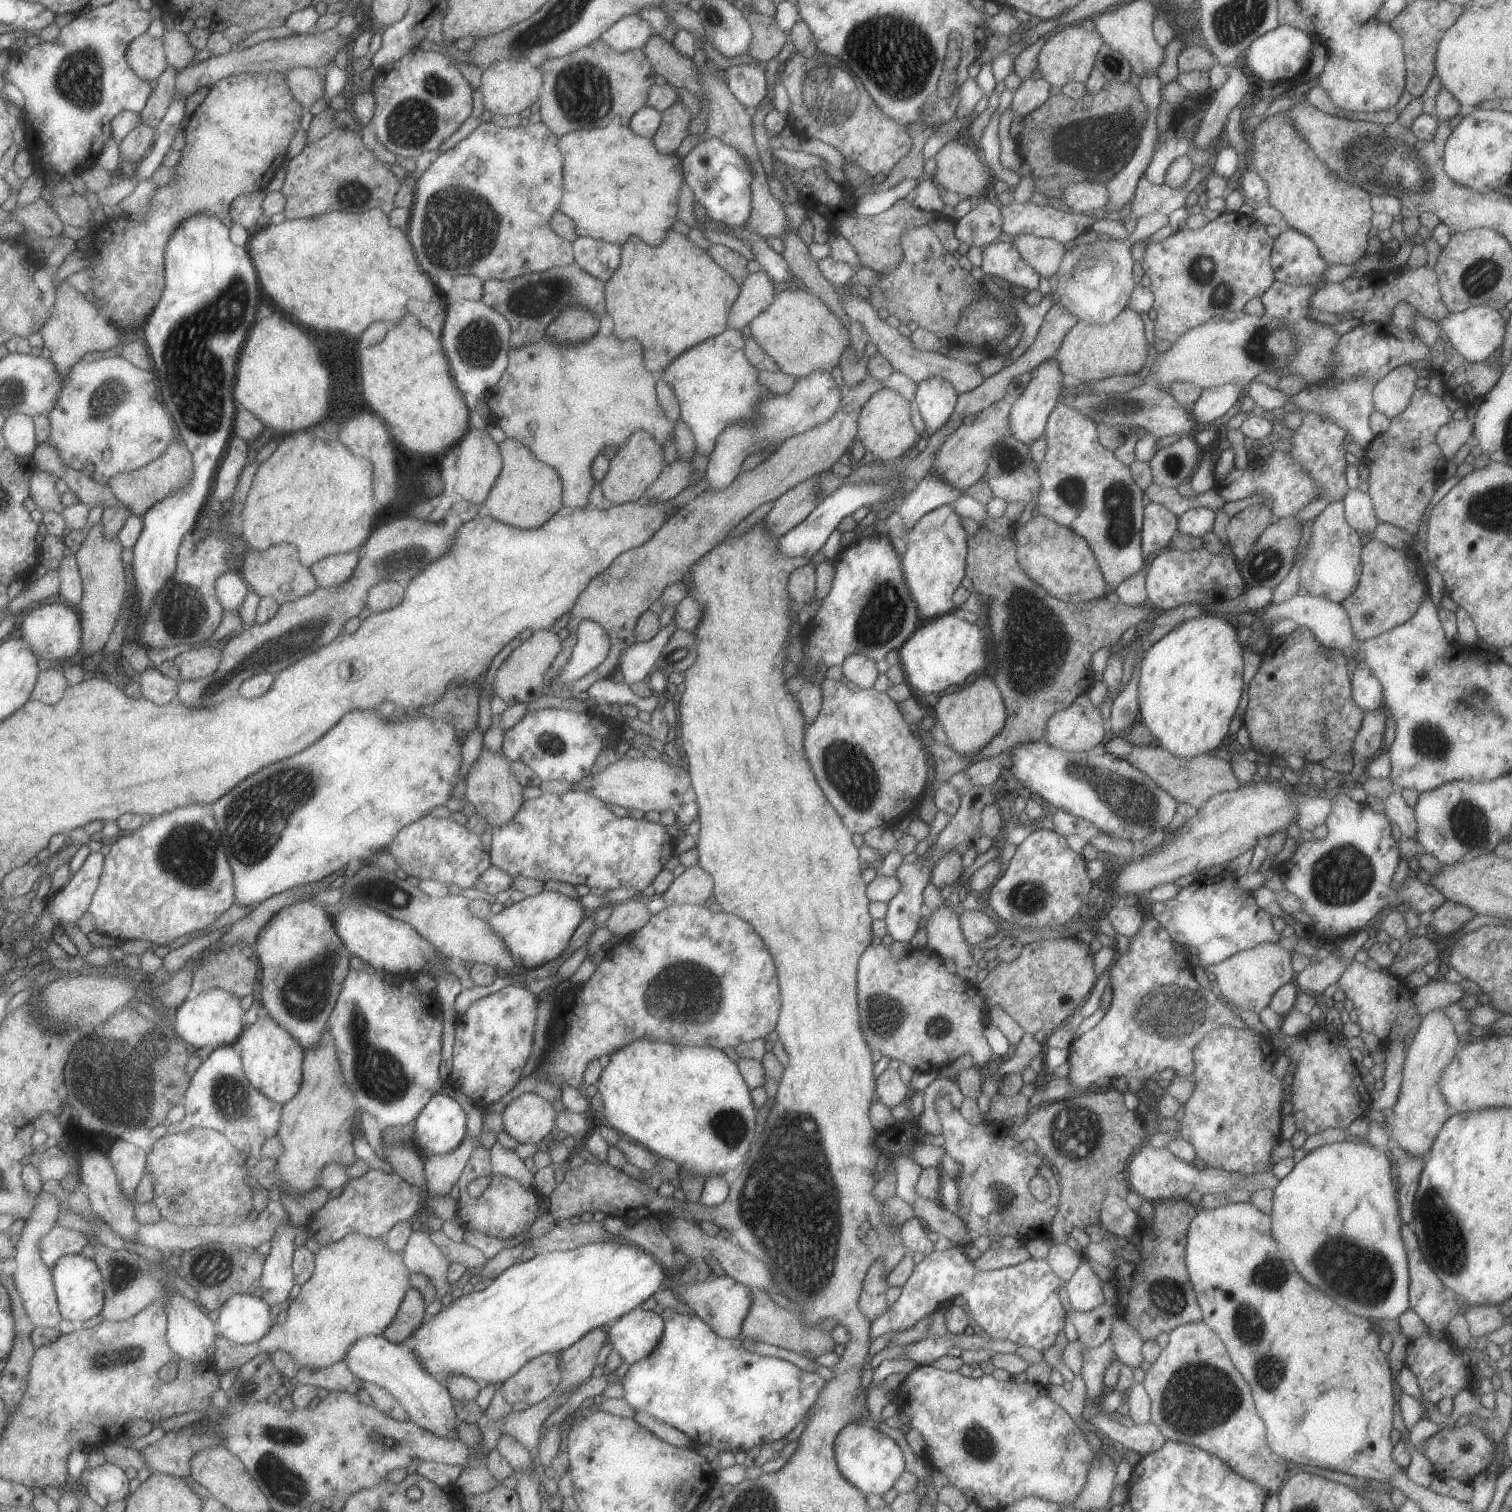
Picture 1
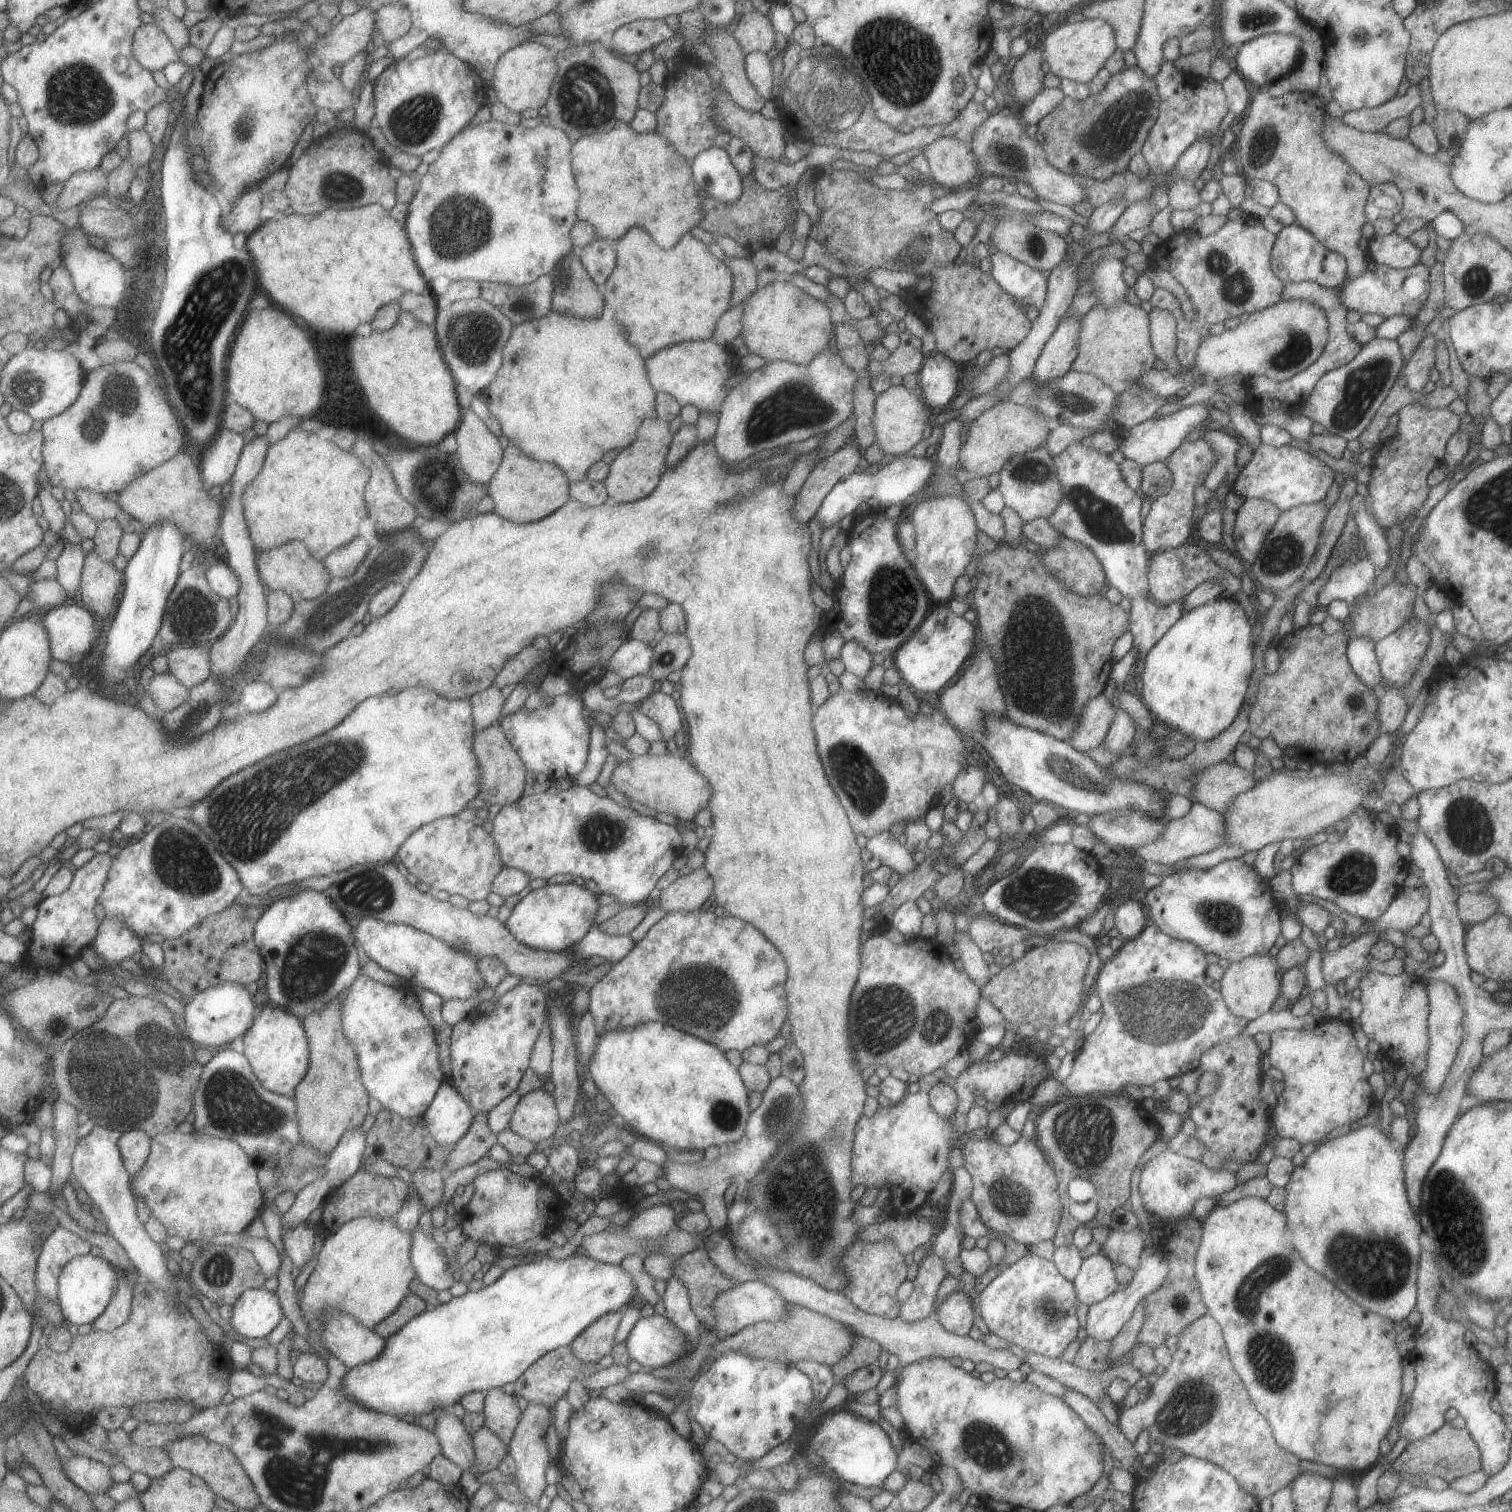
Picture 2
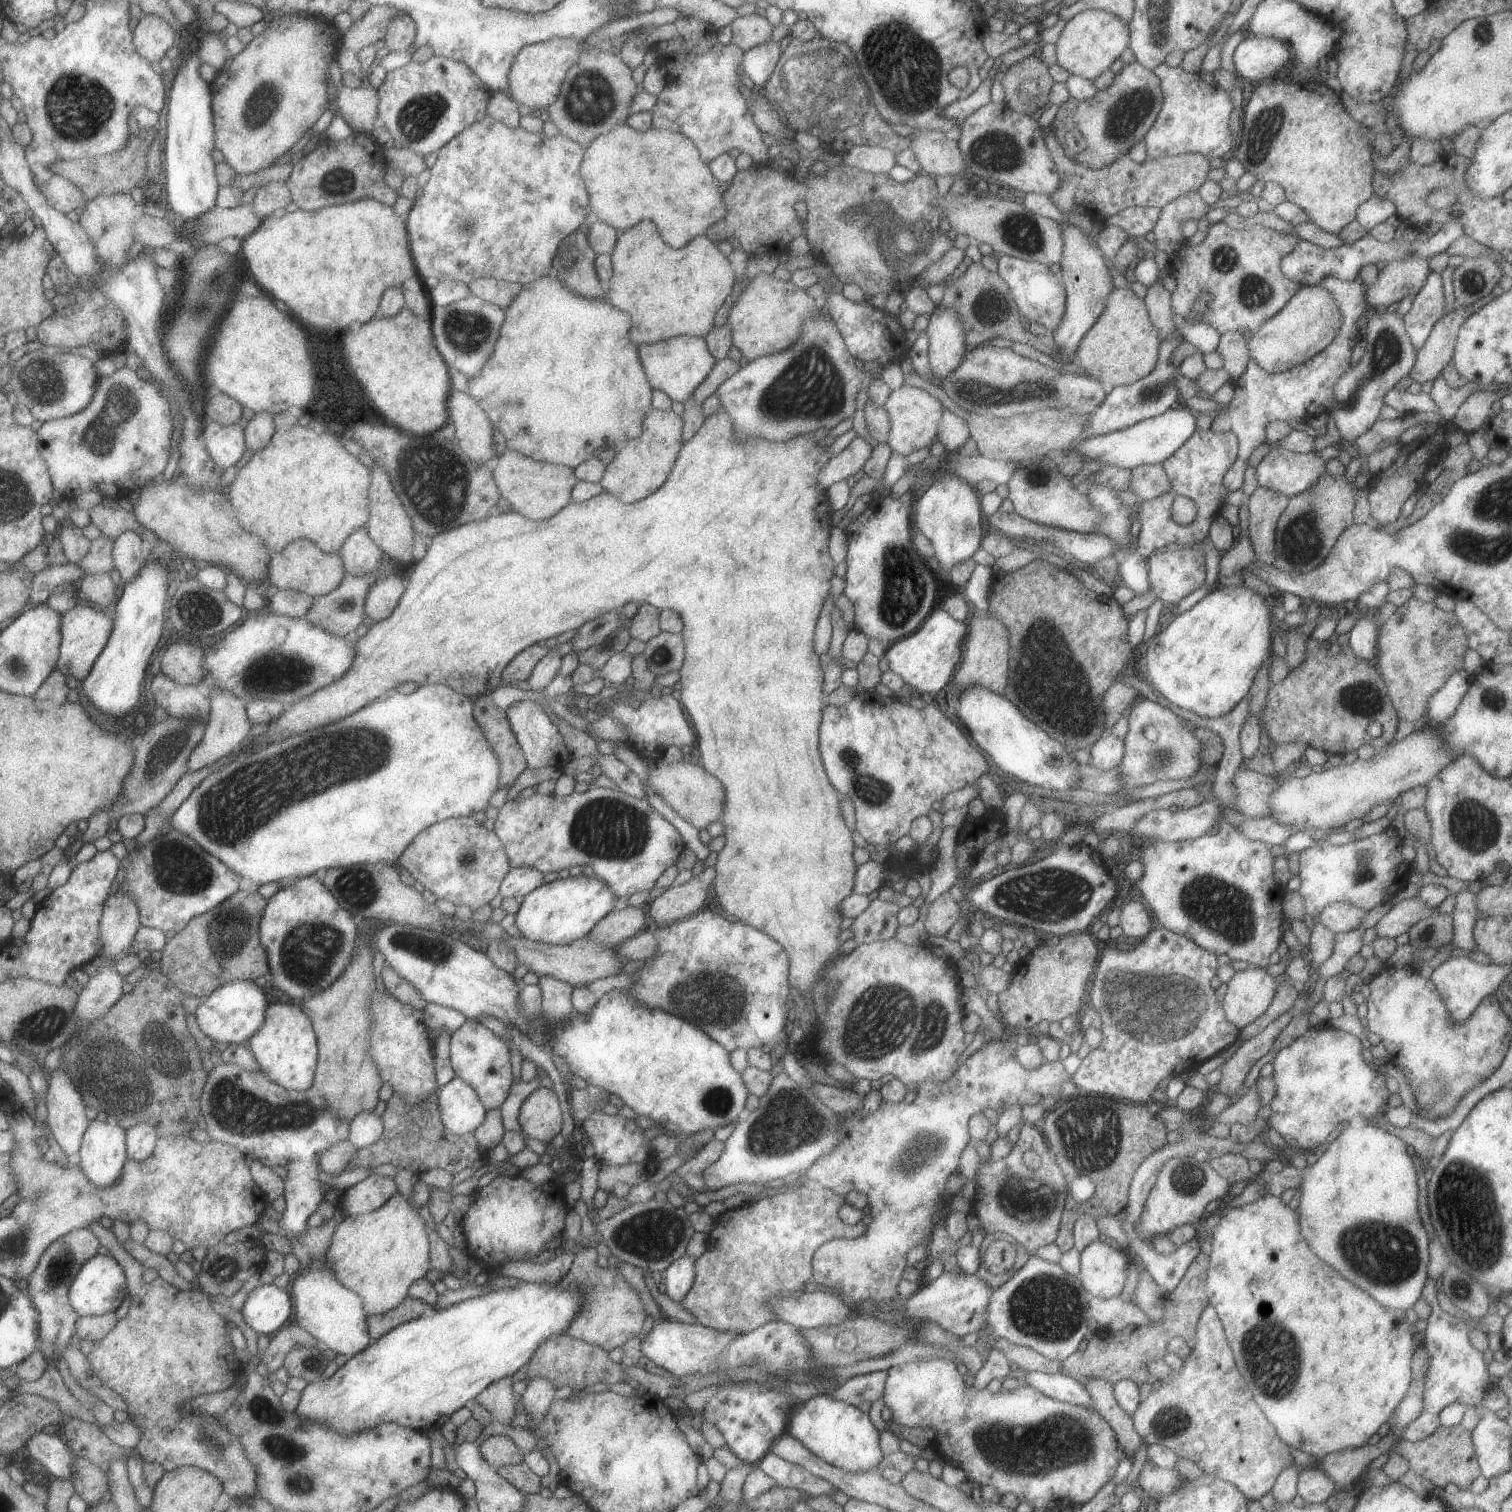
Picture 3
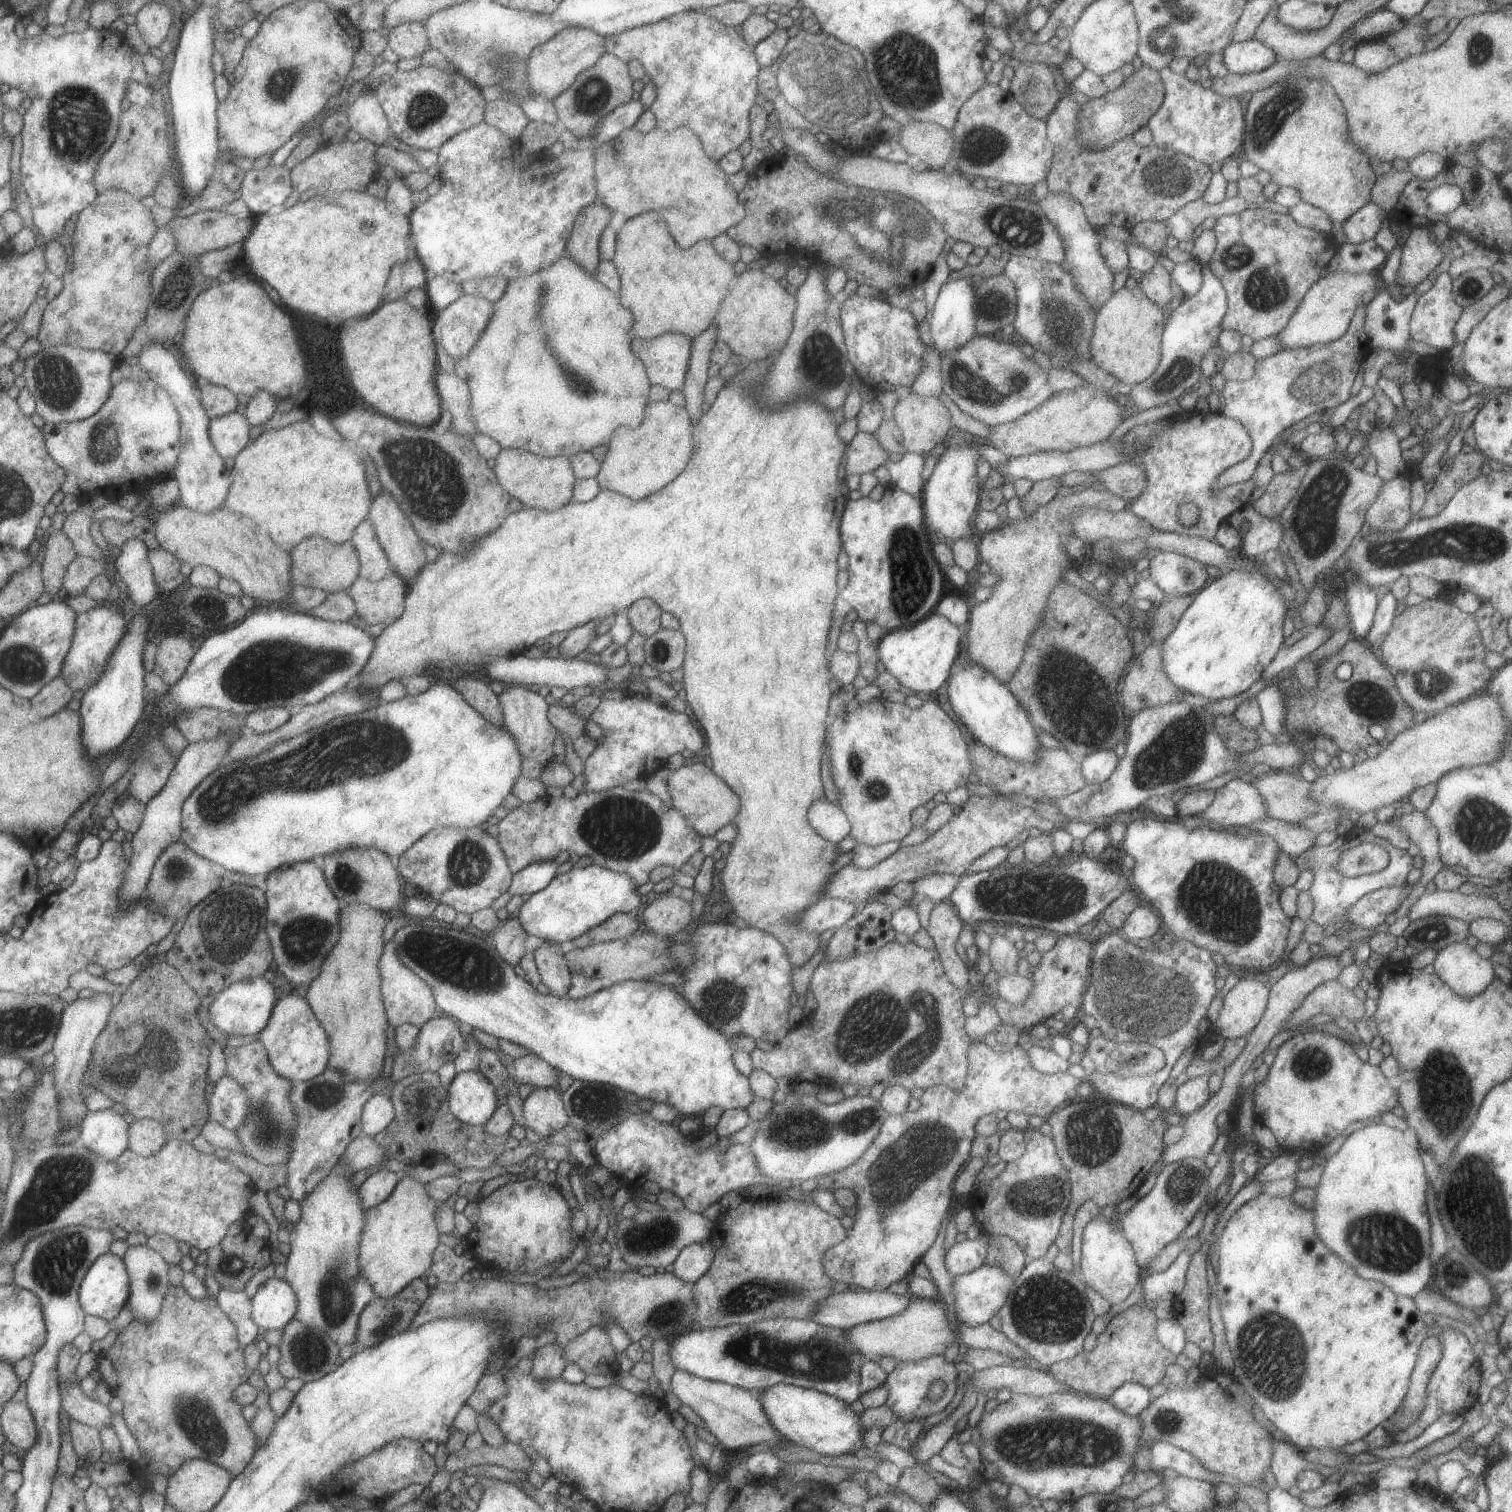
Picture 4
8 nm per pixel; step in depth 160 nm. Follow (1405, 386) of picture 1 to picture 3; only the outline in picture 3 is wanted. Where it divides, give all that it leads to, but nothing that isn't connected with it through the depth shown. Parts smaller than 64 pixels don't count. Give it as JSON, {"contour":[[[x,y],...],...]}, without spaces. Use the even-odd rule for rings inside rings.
{"contour":[[[1455,306],[1453,310],[1437,320],[1424,346],[1416,350],[1415,364],[1408,374],[1412,383],[1422,385],[1435,379],[1445,364],[1451,362],[1459,327],[1467,316],[1469,316],[1467,310]]]}

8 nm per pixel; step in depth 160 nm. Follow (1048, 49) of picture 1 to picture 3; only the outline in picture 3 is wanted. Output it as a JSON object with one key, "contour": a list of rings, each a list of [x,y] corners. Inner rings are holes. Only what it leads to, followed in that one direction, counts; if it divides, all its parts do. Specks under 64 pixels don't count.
{"contour":[[[1085,10],[1065,24],[1055,42],[1055,60],[1068,74],[1093,81],[1111,62],[1118,58],[1129,45],[1128,24],[1103,10]]]}

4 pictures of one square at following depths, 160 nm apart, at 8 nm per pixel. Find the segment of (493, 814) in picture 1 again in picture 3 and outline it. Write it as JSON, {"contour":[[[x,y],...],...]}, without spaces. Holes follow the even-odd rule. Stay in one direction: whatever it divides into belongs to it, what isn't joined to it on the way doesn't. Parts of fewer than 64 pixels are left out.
{"contour":[[[489,693],[473,698],[474,722],[499,762],[498,788],[510,788],[526,768],[526,761],[509,727],[505,712],[495,708]]]}

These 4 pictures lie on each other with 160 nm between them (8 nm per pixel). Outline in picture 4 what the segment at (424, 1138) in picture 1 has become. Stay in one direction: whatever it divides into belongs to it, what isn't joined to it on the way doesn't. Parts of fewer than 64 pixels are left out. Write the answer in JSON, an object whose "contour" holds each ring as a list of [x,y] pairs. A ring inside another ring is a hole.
{"contour":[[[480,1071],[456,1074],[446,1086],[450,1113],[468,1125],[484,1125],[500,1103],[495,1088]]]}

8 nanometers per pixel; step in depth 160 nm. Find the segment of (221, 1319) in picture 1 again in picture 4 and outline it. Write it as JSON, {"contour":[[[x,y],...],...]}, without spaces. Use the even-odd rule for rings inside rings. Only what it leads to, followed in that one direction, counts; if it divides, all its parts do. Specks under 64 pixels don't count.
{"contour":[[[270,1279],[259,1291],[253,1293],[253,1310],[250,1316],[261,1332],[284,1330],[298,1312],[295,1288],[286,1279]]]}

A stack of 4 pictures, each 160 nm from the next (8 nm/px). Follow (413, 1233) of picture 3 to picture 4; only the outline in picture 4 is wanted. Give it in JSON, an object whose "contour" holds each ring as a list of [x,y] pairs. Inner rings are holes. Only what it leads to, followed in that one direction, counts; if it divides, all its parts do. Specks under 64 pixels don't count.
{"contour":[[[410,1176],[399,1177],[398,1184],[386,1201],[381,1202],[378,1206],[366,1208],[363,1212],[365,1226],[359,1236],[359,1274],[361,1274],[361,1278],[365,1278],[371,1284],[375,1297],[383,1300],[395,1297],[395,1294],[403,1290],[411,1280],[422,1277],[431,1267],[433,1250],[440,1243],[435,1220],[433,1220],[436,1202],[427,1196],[426,1184],[427,1182],[419,1182]]]}

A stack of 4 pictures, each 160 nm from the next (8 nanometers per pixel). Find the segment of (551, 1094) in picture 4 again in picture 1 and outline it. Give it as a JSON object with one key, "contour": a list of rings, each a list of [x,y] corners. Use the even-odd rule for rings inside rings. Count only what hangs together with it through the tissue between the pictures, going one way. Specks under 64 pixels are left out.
{"contour":[[[524,1093],[515,1100],[512,1100],[502,1112],[502,1128],[514,1138],[518,1144],[541,1144],[541,1140],[546,1134],[551,1132],[554,1125],[556,1112],[551,1107],[551,1103],[543,1100],[538,1094]]]}

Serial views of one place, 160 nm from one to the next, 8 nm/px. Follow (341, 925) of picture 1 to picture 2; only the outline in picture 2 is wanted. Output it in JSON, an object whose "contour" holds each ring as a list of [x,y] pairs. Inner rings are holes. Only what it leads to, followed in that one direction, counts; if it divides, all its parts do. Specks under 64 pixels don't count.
{"contour":[[[371,917],[354,922],[354,935],[356,941],[359,941],[363,958],[373,960],[381,968],[405,978],[413,992],[415,989],[423,989],[433,992],[444,1001],[464,1001],[477,996],[477,990],[485,985],[475,958],[465,951],[455,950],[426,932],[403,923],[384,923]]]}

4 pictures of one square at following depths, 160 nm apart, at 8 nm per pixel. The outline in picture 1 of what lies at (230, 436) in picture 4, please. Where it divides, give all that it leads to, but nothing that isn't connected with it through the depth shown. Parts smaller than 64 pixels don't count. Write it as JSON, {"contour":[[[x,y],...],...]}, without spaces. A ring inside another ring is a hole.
{"contour":[[[233,434],[228,444],[227,453],[217,471],[211,495],[215,494],[217,500],[231,500],[238,478],[248,462],[249,442],[239,435]]]}

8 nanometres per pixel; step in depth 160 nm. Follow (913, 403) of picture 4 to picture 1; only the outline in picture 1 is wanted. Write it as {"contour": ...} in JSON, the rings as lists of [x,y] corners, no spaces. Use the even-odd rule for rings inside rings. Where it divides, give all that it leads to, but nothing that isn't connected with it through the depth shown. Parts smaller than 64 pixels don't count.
{"contour":[[[881,389],[871,395],[858,414],[857,438],[867,452],[875,455],[882,464],[893,463],[906,455],[908,449],[919,440],[911,420],[909,419],[910,402],[891,389]]]}

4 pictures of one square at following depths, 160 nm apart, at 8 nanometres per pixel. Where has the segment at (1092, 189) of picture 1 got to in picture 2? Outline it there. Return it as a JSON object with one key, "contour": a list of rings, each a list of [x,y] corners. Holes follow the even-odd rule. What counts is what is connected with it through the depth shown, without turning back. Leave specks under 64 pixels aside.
{"contour":[[[1008,108],[993,110],[980,122],[972,132],[969,148],[976,160],[979,177],[1000,176],[1005,181],[1025,181],[1038,199],[1049,200],[1072,208],[1077,202],[1086,198],[1082,186],[1075,182],[1071,174],[1062,173],[1051,166],[1046,159],[1046,152],[1040,142],[1025,132],[1018,110]]]}

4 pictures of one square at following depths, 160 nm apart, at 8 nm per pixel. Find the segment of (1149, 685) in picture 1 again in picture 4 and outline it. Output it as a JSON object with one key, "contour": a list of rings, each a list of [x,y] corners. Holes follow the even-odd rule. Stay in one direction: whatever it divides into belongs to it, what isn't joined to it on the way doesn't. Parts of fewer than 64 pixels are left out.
{"contour":[[[1230,570],[1227,574],[1219,576],[1217,580],[1209,581],[1194,595],[1193,602],[1185,608],[1185,612],[1181,614],[1177,626],[1167,634],[1167,638],[1163,640],[1163,646],[1161,646],[1161,666],[1163,666],[1164,673],[1175,686],[1178,686],[1182,691],[1189,694],[1199,695],[1214,702],[1222,698],[1237,696],[1237,694],[1247,690],[1253,682],[1262,676],[1263,669],[1273,660],[1273,656],[1277,654],[1277,650],[1281,648],[1284,640],[1283,630],[1281,629],[1283,617],[1286,613],[1285,604],[1283,604],[1284,599],[1281,598],[1279,590],[1271,584],[1270,579],[1270,575],[1263,576],[1259,570]]]}

